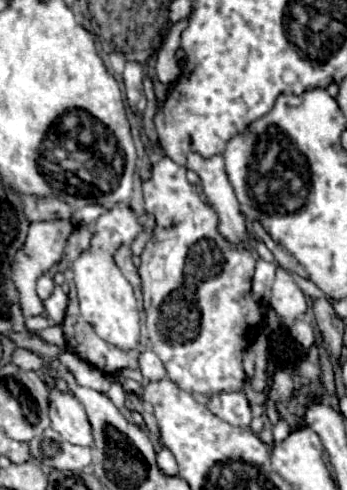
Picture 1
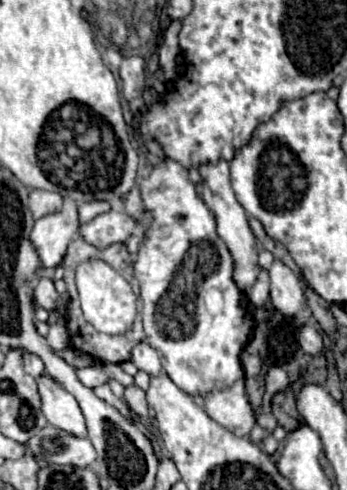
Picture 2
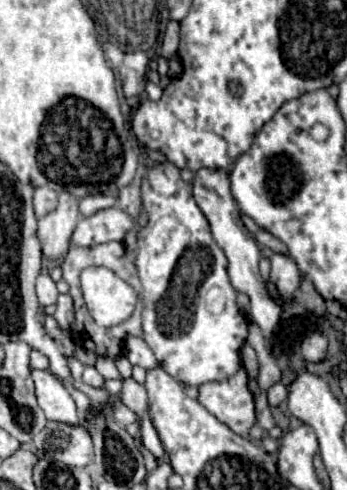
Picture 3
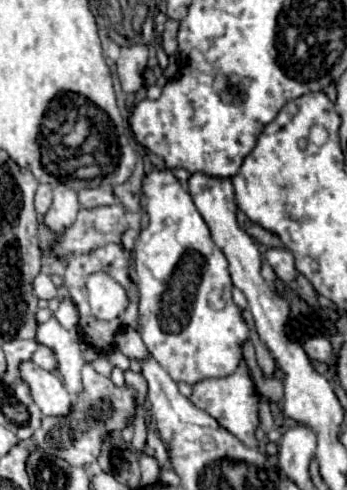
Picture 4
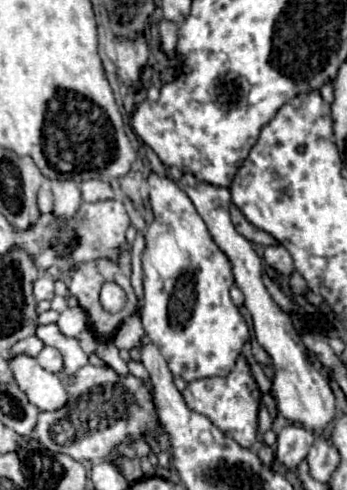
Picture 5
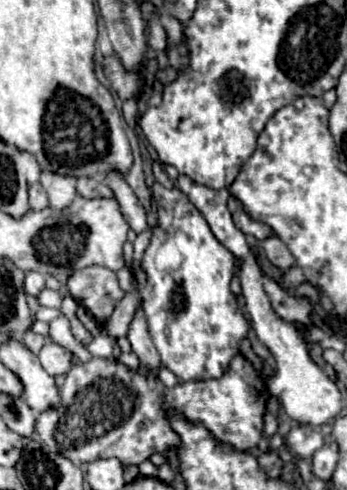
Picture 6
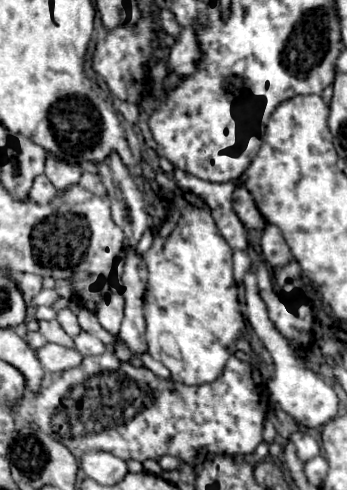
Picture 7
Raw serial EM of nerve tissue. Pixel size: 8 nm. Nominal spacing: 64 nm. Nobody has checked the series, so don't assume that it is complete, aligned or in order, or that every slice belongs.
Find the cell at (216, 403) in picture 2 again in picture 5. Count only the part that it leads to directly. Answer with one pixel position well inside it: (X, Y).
(232, 402)

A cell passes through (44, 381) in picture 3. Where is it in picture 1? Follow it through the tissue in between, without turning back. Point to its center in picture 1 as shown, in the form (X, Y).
(68, 416)

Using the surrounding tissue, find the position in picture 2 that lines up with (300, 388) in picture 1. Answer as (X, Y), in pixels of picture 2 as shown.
(301, 389)

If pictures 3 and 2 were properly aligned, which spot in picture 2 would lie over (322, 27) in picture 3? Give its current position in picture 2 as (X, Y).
(322, 29)

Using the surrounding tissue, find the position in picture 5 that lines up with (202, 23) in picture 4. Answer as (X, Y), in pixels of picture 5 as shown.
(200, 27)

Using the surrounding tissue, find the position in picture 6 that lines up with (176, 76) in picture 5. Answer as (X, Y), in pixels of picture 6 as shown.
(179, 74)

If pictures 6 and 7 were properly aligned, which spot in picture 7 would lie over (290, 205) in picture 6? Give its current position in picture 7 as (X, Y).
(292, 203)

